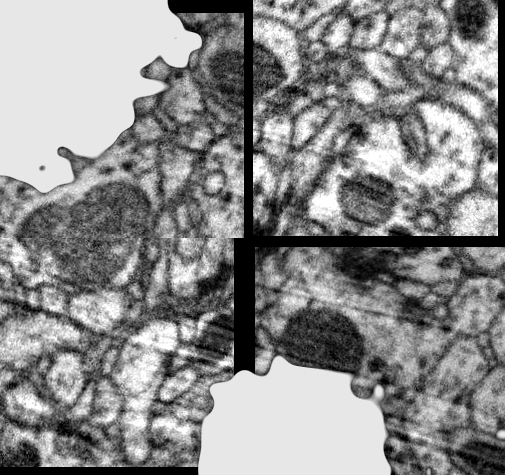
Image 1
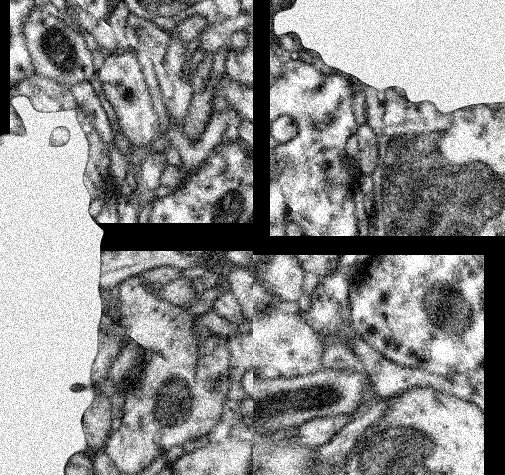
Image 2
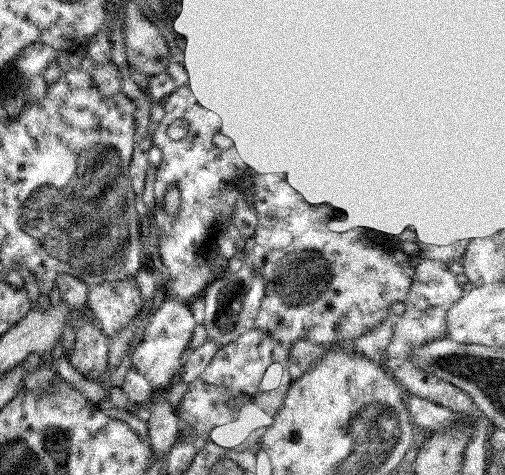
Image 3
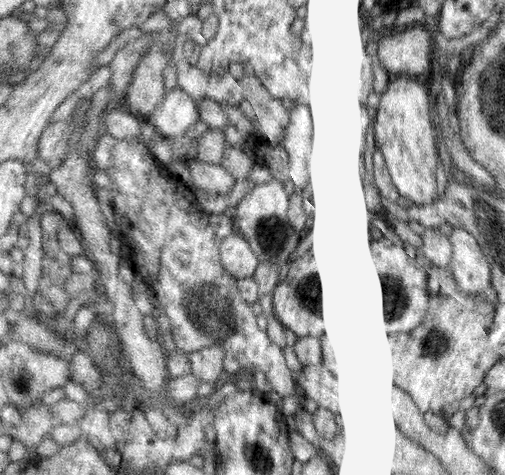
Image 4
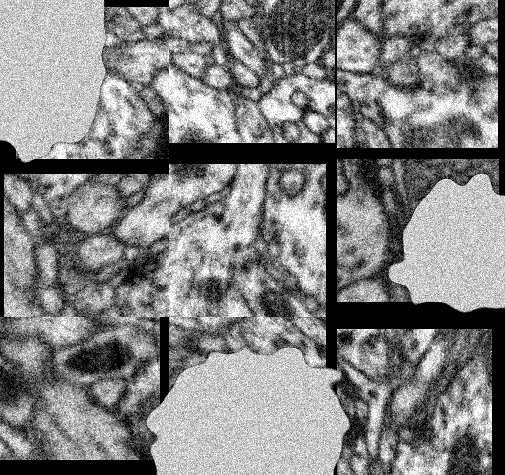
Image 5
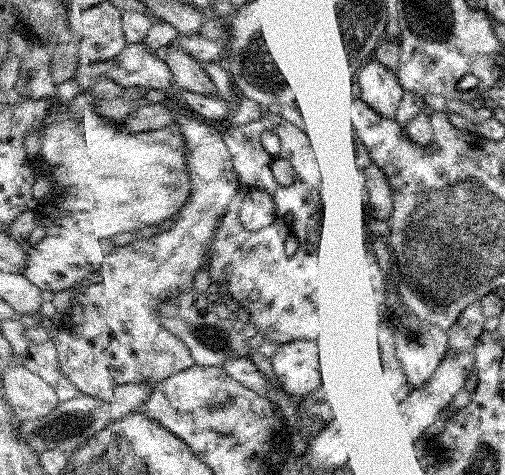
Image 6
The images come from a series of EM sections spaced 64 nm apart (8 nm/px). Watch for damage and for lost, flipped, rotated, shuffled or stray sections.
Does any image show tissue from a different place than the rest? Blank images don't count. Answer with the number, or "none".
4

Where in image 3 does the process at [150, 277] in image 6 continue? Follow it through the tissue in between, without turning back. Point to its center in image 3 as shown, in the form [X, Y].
[325, 272]

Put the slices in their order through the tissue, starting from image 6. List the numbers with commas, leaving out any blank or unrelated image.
6, 5, 2, 3, 1

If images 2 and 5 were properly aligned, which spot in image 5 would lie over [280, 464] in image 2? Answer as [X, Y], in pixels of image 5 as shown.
[72, 430]

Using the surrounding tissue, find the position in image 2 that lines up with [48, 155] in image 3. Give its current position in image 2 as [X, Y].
[465, 135]

